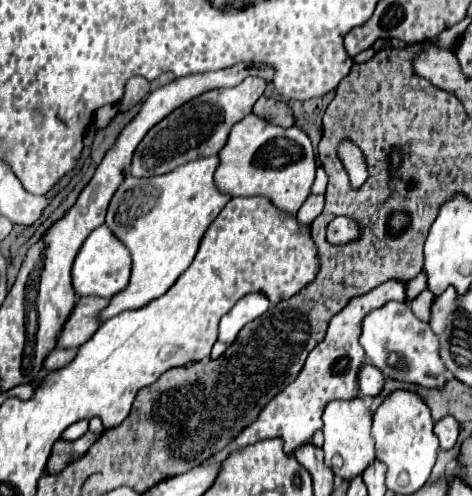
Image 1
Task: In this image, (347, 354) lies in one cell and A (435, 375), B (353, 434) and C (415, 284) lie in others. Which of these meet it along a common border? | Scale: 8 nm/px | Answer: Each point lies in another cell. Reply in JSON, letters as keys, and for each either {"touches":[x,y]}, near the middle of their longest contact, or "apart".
{"A":{"touches":[362,325]},"B":{"touches":[323,412]},"C":{"touches":[405,292]}}

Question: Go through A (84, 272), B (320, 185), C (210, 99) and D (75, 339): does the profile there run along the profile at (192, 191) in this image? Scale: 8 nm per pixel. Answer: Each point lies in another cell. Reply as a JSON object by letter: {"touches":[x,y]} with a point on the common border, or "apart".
{"A":{"touches":[129,253]},"B":"apart","C":{"touches":[172,169]},"D":{"touches":[103,310]}}

